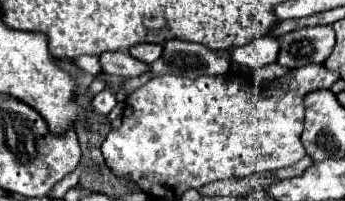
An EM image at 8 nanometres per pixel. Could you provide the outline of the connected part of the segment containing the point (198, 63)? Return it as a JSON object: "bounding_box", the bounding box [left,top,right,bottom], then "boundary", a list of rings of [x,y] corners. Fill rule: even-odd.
{"bounding_box":[121,39,231,95],"boundary":[[[171,39],[163,47],[163,55],[149,65],[149,71],[145,71],[139,77],[127,77],[121,83],[121,91],[125,95],[131,95],[139,87],[143,87],[147,81],[161,77],[161,75],[179,75],[187,79],[197,79],[201,75],[221,75],[229,71],[231,61],[225,55],[217,55],[209,49],[203,49],[199,43],[179,41]]]}

